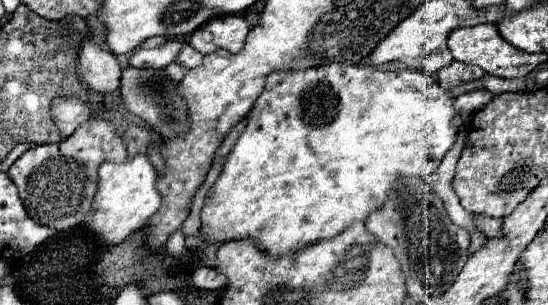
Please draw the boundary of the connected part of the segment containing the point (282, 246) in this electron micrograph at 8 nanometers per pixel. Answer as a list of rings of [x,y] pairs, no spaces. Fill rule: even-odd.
[[[323,64],[323,66],[313,66],[305,70],[275,70],[265,84],[263,94],[255,100],[251,112],[249,112],[249,122],[235,142],[233,150],[227,156],[227,162],[223,166],[221,176],[209,190],[205,198],[205,206],[201,210],[201,228],[205,232],[207,242],[229,242],[229,240],[241,240],[241,238],[253,238],[259,248],[265,248],[269,254],[285,254],[289,250],[307,246],[309,242],[323,240],[337,236],[341,230],[349,228],[349,224],[357,220],[365,220],[369,212],[373,212],[377,206],[385,202],[385,196],[389,194],[389,186],[399,178],[399,176],[431,176],[439,162],[443,160],[445,152],[453,146],[455,142],[455,126],[451,124],[451,118],[455,116],[453,108],[453,98],[449,92],[443,92],[437,86],[437,80],[419,72],[419,70],[399,70],[399,72],[381,72],[375,70],[373,66],[351,66],[351,64]]]

